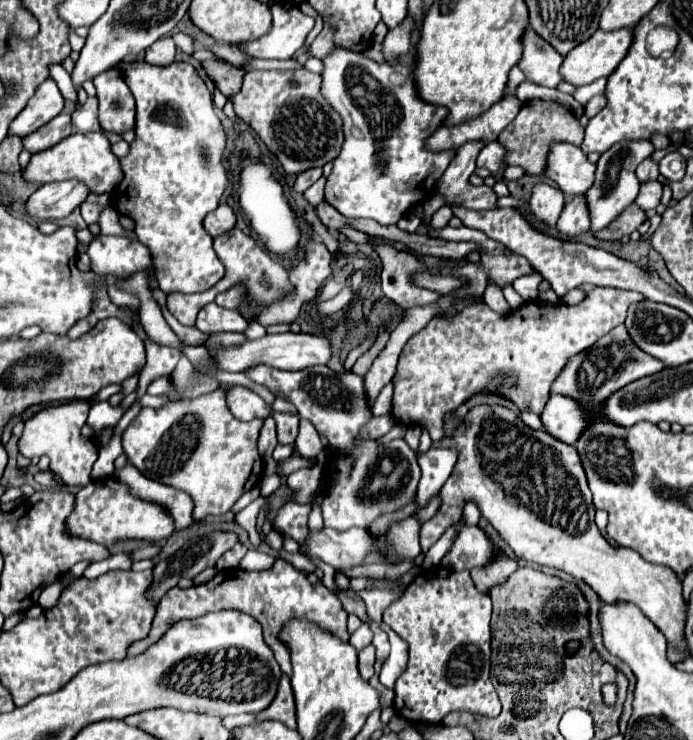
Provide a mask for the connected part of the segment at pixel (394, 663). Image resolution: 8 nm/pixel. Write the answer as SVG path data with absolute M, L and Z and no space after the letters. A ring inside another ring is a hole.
M381 622L379 626L381 626L381 630L387 632L391 645L389 657L379 672L379 682L381 682L385 688L393 690L395 680L401 676L401 672L403 672L405 666L407 666L407 644L405 644L385 622Z

